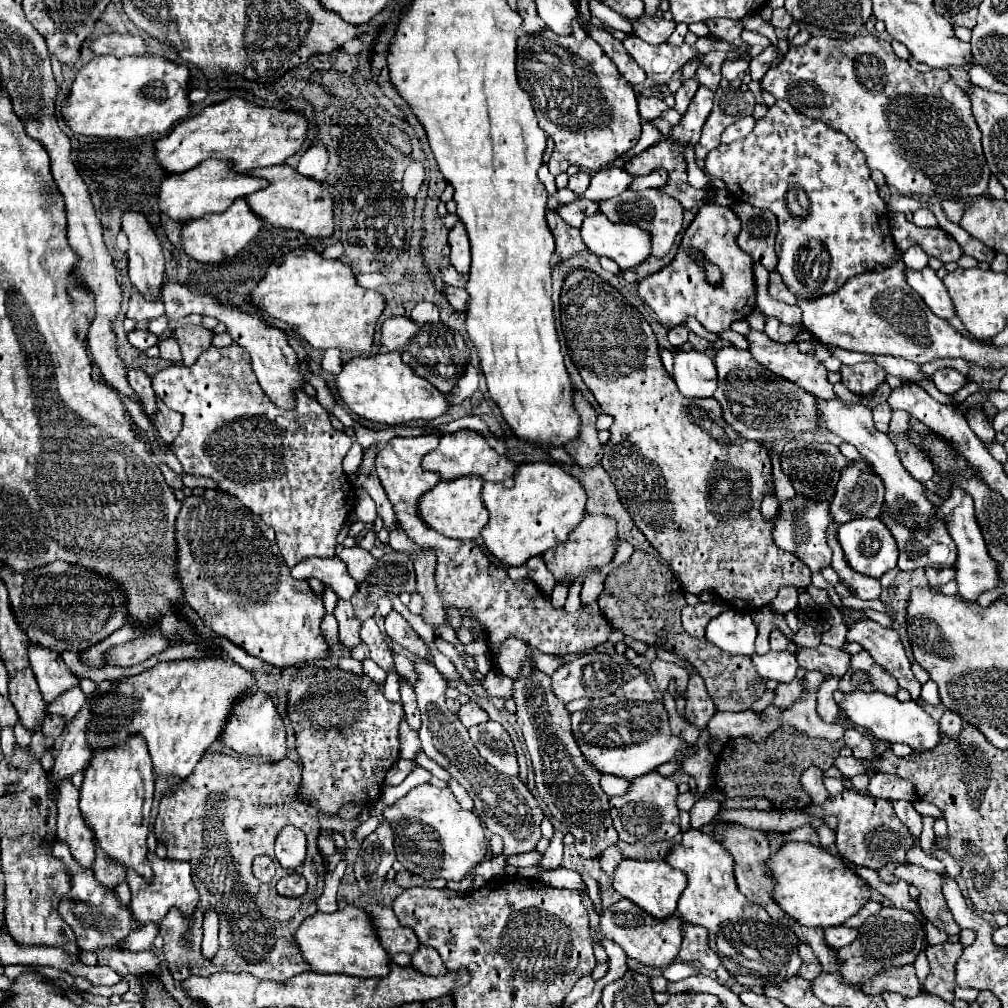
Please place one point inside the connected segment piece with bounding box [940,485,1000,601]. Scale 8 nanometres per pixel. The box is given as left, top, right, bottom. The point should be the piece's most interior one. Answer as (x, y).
(975, 572)

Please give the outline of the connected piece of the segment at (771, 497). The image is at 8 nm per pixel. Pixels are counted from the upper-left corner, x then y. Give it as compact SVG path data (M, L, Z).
M768 493L766 499L762 499L762 515L766 519L772 519L772 515L778 511L778 505L780 505L780 499L776 497L776 493Z

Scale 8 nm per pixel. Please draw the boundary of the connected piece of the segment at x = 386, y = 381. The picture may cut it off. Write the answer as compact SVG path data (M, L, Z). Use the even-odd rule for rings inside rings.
M398 351L378 353L370 357L352 357L342 365L342 371L336 375L334 385L342 403L350 413L386 425L400 425L416 419L436 419L448 411L446 397L426 383L426 379L414 375L408 365L402 363Z

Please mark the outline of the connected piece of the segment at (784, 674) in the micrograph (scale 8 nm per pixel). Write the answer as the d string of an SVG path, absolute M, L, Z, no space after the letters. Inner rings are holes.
M768 651L766 655L754 653L750 659L760 677L774 679L778 683L790 683L798 669L796 657L788 651Z

